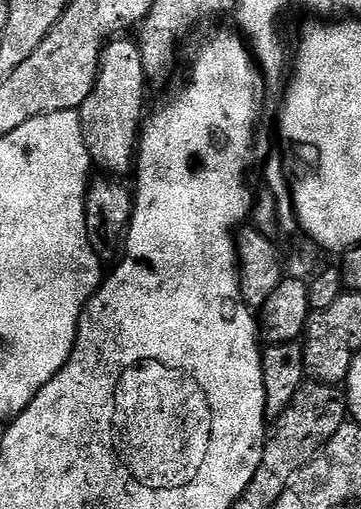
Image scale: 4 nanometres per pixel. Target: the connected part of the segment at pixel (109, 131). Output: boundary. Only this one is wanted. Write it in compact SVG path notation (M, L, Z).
M118 36L104 43L95 88L91 88L91 96L83 100L79 113L89 161L106 175L125 176L121 174L134 169L139 123L146 113L145 86L147 79L143 72L141 49L136 41L129 36Z

